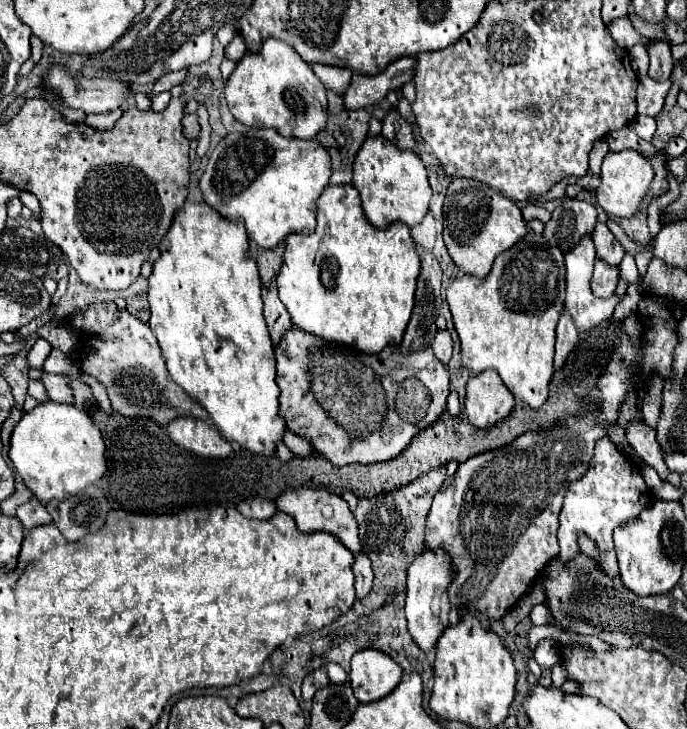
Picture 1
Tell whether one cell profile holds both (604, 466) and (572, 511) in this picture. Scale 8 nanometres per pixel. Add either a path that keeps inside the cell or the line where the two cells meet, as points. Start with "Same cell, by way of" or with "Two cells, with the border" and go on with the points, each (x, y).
Same cell, by way of (586, 484)

